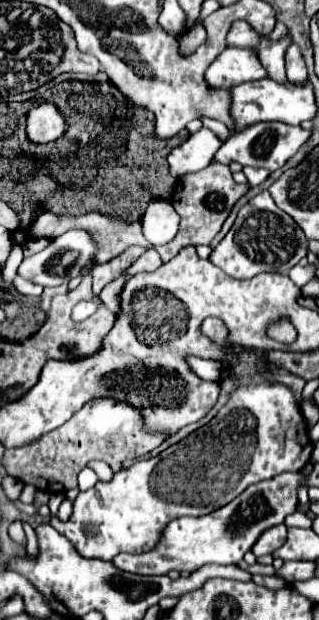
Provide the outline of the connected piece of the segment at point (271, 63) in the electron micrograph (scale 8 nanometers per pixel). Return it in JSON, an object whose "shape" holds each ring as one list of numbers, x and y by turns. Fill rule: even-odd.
{"shape":[[291,38,283,40,283,44,259,44,259,56,263,56,263,66,267,68,269,76,279,82,287,80,285,78,285,64,283,64,287,44,291,44]]}

